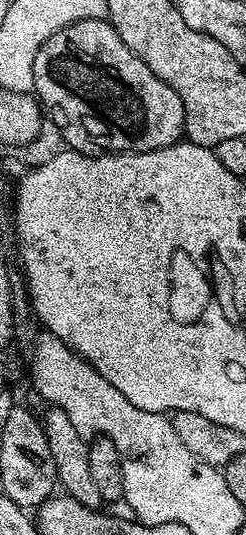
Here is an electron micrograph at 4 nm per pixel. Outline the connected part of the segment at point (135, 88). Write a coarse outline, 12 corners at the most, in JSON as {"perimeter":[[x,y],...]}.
{"perimeter":[[80,18],[33,60],[34,97],[80,154],[184,137],[181,96]]}

